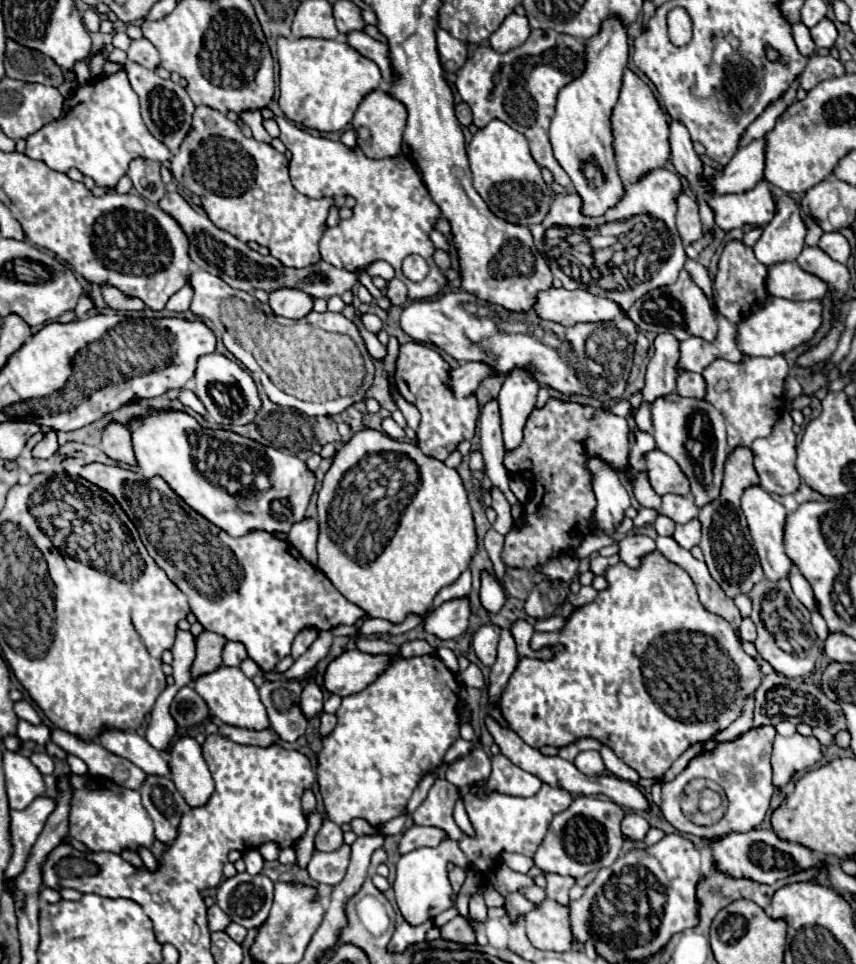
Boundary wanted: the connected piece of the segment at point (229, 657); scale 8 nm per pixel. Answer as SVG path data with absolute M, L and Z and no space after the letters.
M227 641L225 649L223 649L223 663L225 665L241 665L241 661L247 657L247 651L243 647L243 643L233 643L233 641Z

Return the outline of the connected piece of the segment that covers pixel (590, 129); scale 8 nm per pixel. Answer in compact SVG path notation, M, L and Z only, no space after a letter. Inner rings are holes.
M609 19L603 23L601 31L591 37L587 43L587 67L579 79L565 85L557 97L557 111L551 119L551 145L555 151L555 159L571 177L575 191L581 197L581 211L589 217L601 217L607 209L615 207L625 193L623 183L617 175L615 155L613 155L613 131L609 123L609 115L617 103L621 77L627 67L627 31L619 19ZM595 161L603 173L601 183L591 183L583 167Z

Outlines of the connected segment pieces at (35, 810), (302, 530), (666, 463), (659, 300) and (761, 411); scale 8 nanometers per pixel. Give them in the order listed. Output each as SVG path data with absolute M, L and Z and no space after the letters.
M37 797L29 807L21 811L11 811L11 841L13 855L5 871L7 877L17 877L27 863L29 851L35 845L39 833L45 827L47 817L53 813L55 801L47 797Z
M303 519L301 523L295 523L289 531L289 543L293 543L293 547L297 547L297 551L301 553L301 557L307 563L317 563L317 523L315 519Z
M653 449L645 455L647 459L647 473L651 487L659 495L675 493L675 495L689 495L689 479L685 479L685 473L669 455L665 455L659 449Z
M687 271L679 273L679 279L669 285L655 289L633 303L629 309L629 319L639 327L639 331L653 331L653 333L673 333L679 341L689 337L701 337L705 341L715 341L717 337L717 323L713 319L713 311L709 307L707 297L703 291L693 283Z
M783 355L775 357L749 357L741 363L731 363L727 359L715 359L709 365L709 375L703 375L707 381L705 399L713 403L727 421L727 441L729 449L737 445L751 445L759 437L767 437L775 421L783 413L783 381L787 377L787 361Z

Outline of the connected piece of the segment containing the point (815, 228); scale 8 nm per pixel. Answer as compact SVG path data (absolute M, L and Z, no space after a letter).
M803 215L803 219L805 219L805 223L807 223L807 237L805 237L805 243L813 247L813 245L817 245L817 243L819 243L819 239L821 239L823 231L821 231L821 227L815 223L815 219L813 219L813 217Z

